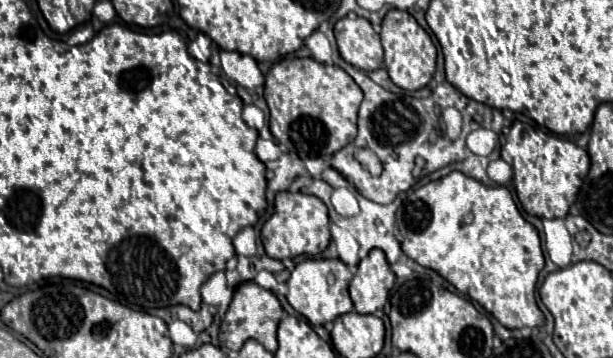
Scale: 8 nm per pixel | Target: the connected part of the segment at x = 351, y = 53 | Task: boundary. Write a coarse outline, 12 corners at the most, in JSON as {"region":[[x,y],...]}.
{"region":[[363,17],[335,23],[341,57],[361,71],[383,61],[383,47]]}

